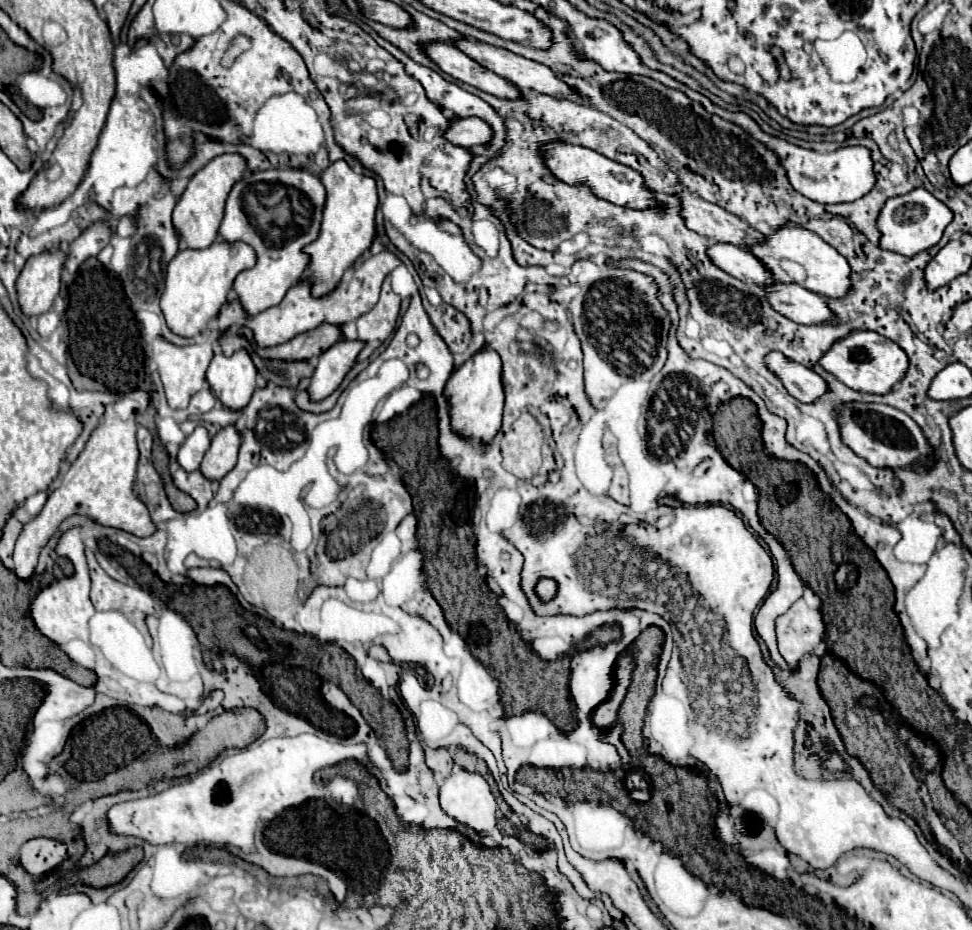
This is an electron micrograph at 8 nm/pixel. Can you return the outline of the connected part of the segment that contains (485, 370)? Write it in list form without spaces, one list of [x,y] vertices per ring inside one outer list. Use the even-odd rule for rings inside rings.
[[[483,347],[471,359],[467,359],[455,373],[451,375],[445,395],[451,403],[451,425],[455,431],[473,437],[477,441],[491,441],[501,427],[501,413],[505,403],[503,391],[503,365],[501,357],[495,349]]]

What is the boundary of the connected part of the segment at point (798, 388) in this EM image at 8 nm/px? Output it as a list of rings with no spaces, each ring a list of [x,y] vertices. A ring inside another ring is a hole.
[[[769,353],[767,355],[769,369],[783,381],[785,389],[797,397],[801,403],[813,403],[823,393],[829,391],[829,385],[823,377],[813,373],[811,369],[789,361],[781,353]]]

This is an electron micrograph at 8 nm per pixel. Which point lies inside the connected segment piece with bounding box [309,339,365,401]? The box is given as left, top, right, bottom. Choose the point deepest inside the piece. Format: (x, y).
(333, 365)

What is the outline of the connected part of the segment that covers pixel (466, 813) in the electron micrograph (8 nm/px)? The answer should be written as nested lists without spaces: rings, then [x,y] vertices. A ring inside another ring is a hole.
[[[455,767],[451,775],[443,781],[441,785],[441,807],[445,813],[455,817],[457,821],[473,827],[479,835],[491,833],[491,829],[497,823],[497,801],[491,793],[489,783],[485,781],[483,775],[465,771],[463,767]]]

